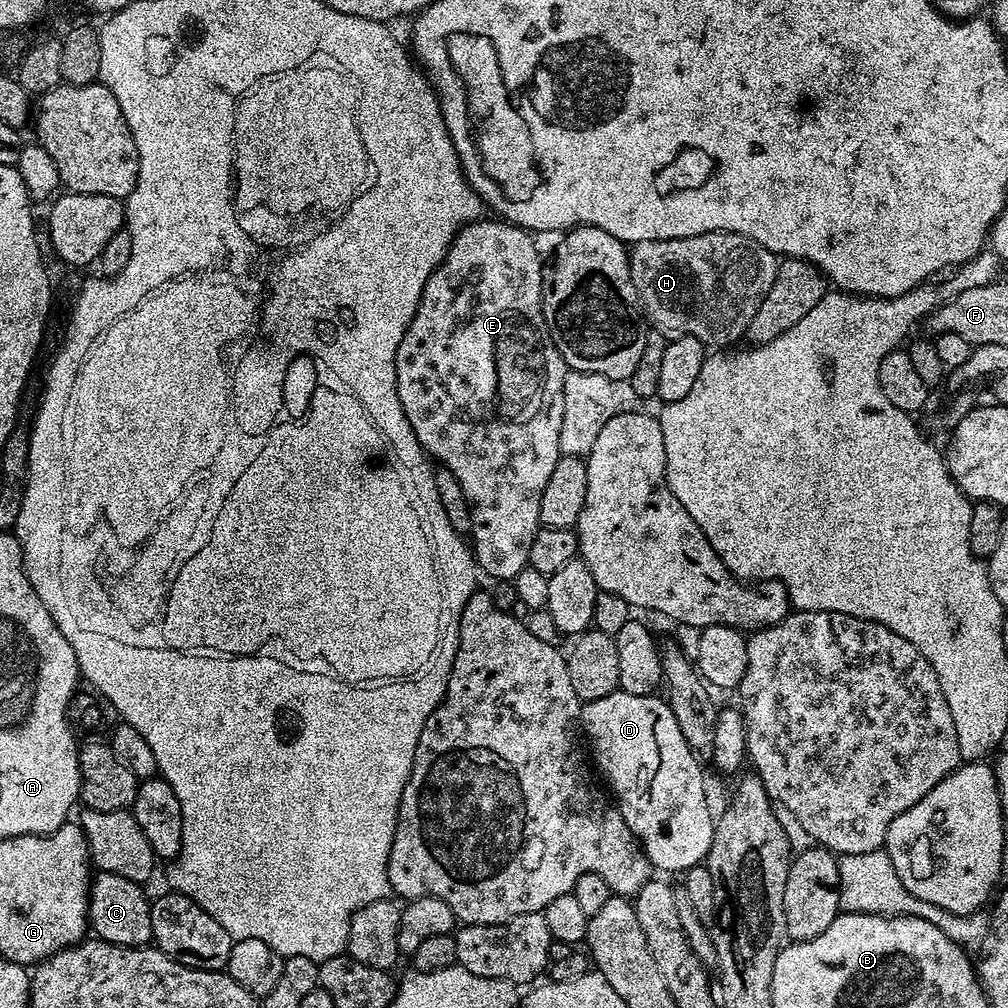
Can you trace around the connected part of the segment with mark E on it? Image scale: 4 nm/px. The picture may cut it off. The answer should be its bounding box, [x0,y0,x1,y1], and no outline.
[396,218,566,582]

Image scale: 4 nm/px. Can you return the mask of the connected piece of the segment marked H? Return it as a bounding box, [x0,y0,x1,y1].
[628,232,778,350]

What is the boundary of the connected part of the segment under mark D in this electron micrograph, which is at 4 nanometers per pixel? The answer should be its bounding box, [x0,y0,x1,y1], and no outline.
[578,692,714,874]

